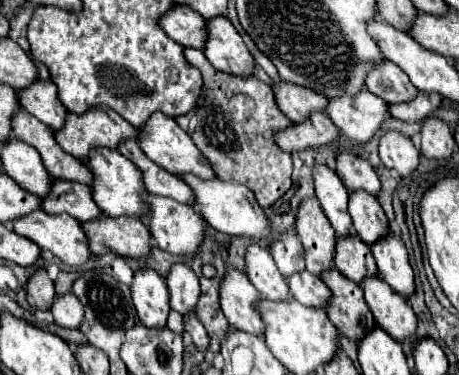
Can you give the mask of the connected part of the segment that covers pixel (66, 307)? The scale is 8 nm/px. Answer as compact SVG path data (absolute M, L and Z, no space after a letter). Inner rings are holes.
M72 292L56 296L50 312L54 314L54 322L62 328L78 328L78 322L82 322L84 314L82 304L78 302L78 298L74 298Z

